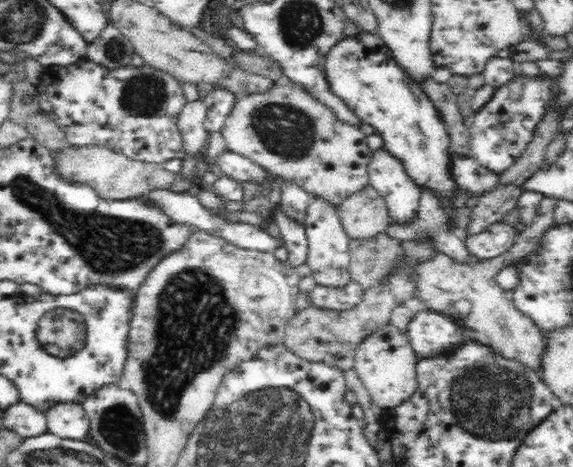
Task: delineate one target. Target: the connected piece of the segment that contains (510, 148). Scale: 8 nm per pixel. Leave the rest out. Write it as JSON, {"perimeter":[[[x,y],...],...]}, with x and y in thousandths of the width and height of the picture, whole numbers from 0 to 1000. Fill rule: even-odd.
{"perimeter":[[[908,158],[894,178],[867,191],[862,212],[818,259],[818,332],[848,362],[873,370],[887,362],[911,332],[935,266],[946,255],[949,231],[962,214],[963,180],[965,167],[925,167]]]}

